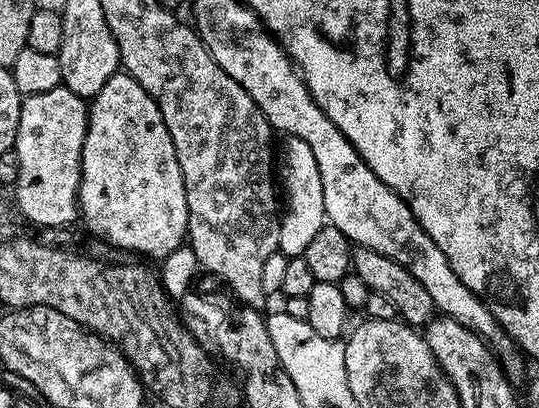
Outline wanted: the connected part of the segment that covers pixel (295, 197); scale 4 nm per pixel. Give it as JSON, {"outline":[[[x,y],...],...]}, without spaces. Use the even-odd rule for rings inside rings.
{"outline":[[[285,136],[280,147],[280,187],[286,190],[284,195],[284,210],[278,220],[278,251],[287,257],[305,256],[309,242],[328,220],[324,205],[324,188],[320,181],[319,166],[316,156],[308,144],[300,141],[300,137]]]}

